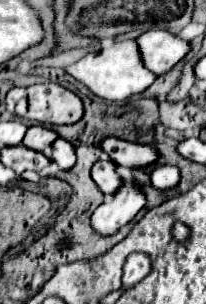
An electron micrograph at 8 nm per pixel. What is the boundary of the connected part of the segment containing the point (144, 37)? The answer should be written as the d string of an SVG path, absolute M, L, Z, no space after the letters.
M149 30L137 38L137 44L143 66L153 74L165 74L189 52L185 40L165 30Z

